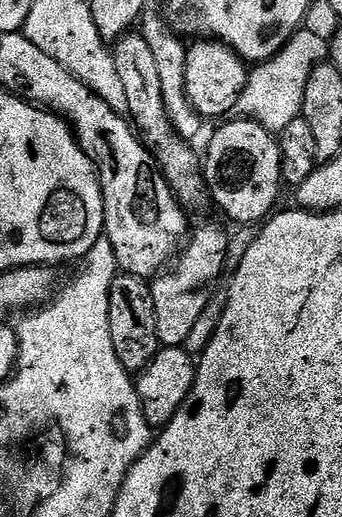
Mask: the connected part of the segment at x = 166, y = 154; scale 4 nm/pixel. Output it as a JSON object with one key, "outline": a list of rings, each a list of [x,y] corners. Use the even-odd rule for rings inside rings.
{"outline":[[[129,33],[120,38],[112,47],[114,69],[118,69],[118,81],[123,82],[128,112],[135,130],[142,136],[145,147],[154,149],[154,162],[164,174],[168,188],[176,194],[176,200],[185,210],[198,210],[209,206],[208,183],[204,179],[201,156],[189,140],[177,134],[168,115],[166,99],[162,91],[162,75],[158,73],[157,62],[146,37],[140,33]]]}

